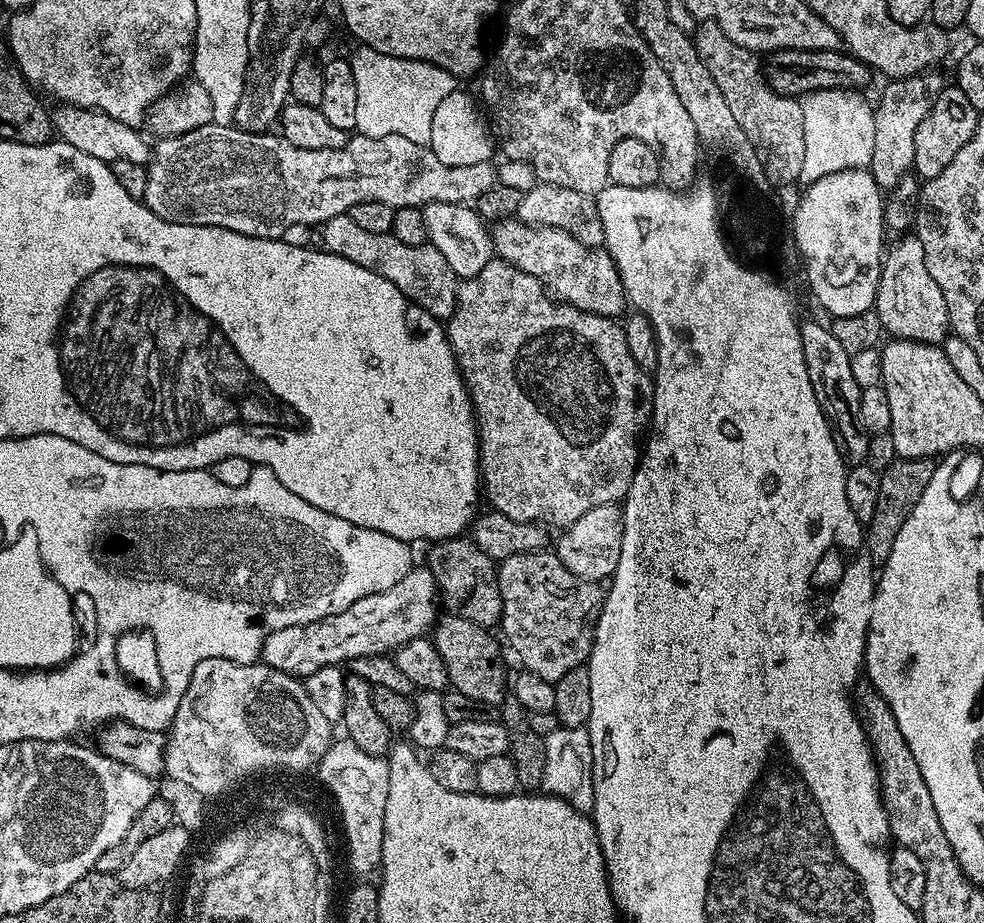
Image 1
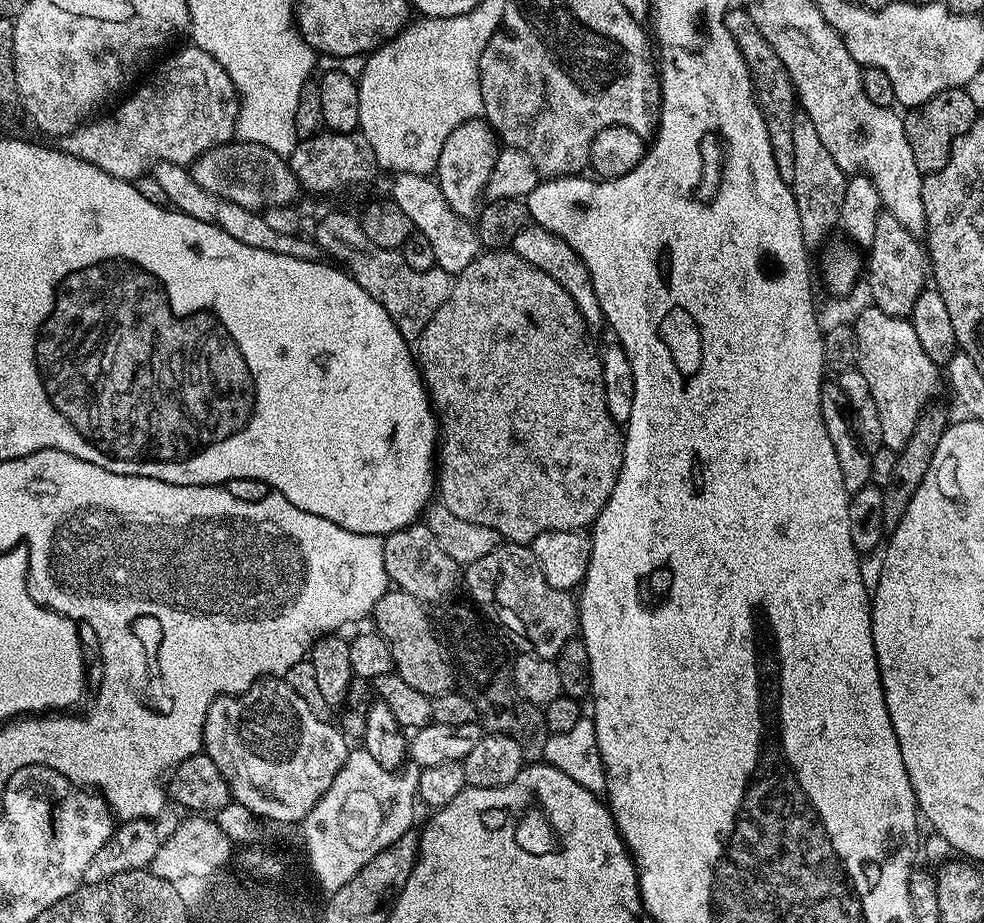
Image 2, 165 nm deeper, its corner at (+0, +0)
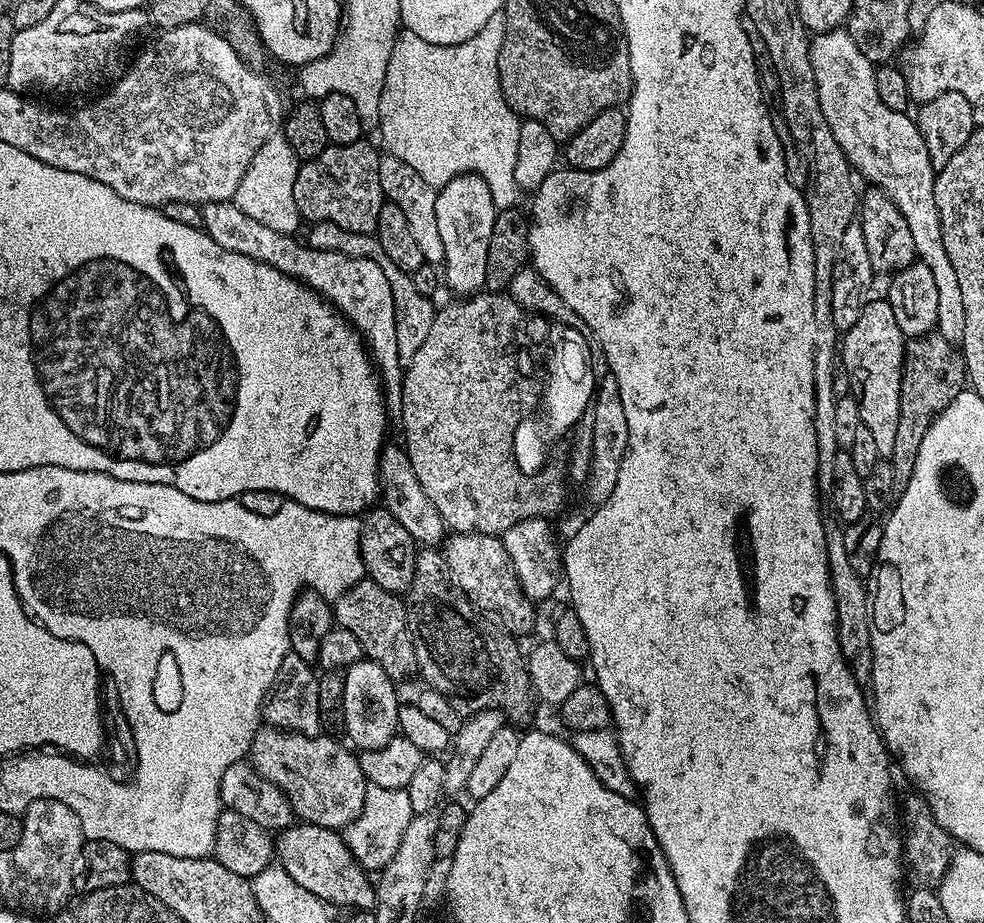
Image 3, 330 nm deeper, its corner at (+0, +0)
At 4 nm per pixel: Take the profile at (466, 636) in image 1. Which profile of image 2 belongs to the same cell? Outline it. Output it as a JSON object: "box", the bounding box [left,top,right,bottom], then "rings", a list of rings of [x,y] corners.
{"box":[370,590,454,697],"rings":[[[389,590],[372,608],[370,620],[373,620],[375,631],[390,646],[393,669],[414,690],[434,697],[454,688],[454,668],[446,655],[445,645],[434,627],[429,609],[410,594],[399,590]]]}

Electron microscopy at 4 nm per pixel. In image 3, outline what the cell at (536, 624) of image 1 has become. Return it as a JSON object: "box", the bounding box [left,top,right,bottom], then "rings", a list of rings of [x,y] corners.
{"box":[442,532,535,633],"rings":[[[457,532],[447,537],[442,551],[444,559],[448,561],[448,571],[452,579],[464,591],[467,600],[481,613],[494,618],[495,623],[505,633],[528,632],[535,626],[533,601],[522,590],[501,537],[477,532]]]}

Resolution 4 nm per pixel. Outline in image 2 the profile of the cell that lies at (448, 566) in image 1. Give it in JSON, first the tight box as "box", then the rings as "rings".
{"box":[384,522,462,606],"rings":[[[417,522],[384,537],[384,557],[388,579],[399,591],[410,594],[425,606],[437,603],[436,596],[448,598],[461,583],[462,568],[436,545],[434,534],[430,534],[427,523]]]}

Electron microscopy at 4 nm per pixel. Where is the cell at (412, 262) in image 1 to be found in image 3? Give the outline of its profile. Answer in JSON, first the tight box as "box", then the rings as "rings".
{"box":[306,222,437,362],"rings":[[[315,222],[306,236],[306,243],[314,248],[331,248],[340,252],[355,253],[357,250],[370,250],[370,256],[385,271],[387,281],[394,294],[394,310],[396,311],[396,329],[398,330],[398,354],[401,361],[407,362],[418,354],[418,349],[422,347],[422,342],[426,342],[426,334],[430,334],[430,326],[434,322],[437,309],[432,308],[433,301],[429,297],[418,294],[417,287],[414,286],[409,273],[398,270],[390,258],[386,258],[386,250],[376,242],[375,235],[366,232],[351,232],[342,230],[342,226],[334,226],[334,222]]]}

